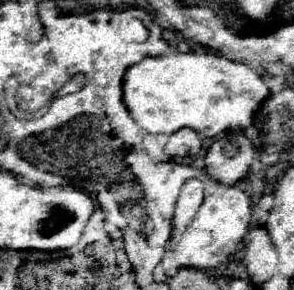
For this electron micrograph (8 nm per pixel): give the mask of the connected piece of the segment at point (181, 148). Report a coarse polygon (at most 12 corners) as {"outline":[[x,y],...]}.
{"outline":[[180,128],[168,136],[164,152],[186,156],[198,150],[200,134]]}

